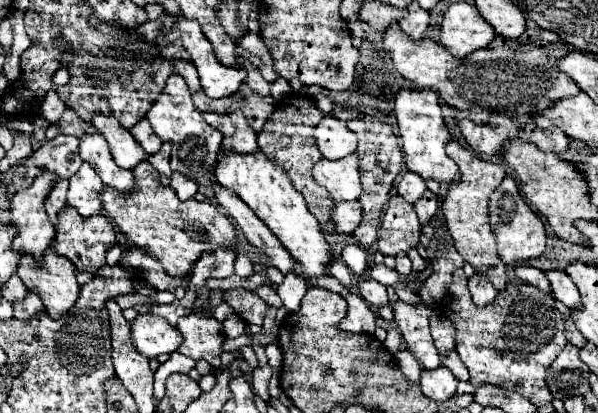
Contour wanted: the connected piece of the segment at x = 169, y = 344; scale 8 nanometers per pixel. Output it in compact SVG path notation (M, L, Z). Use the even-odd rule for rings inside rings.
M138 313L138 317L130 321L130 331L136 351L148 359L154 359L162 353L174 353L182 343L178 329L152 313Z

